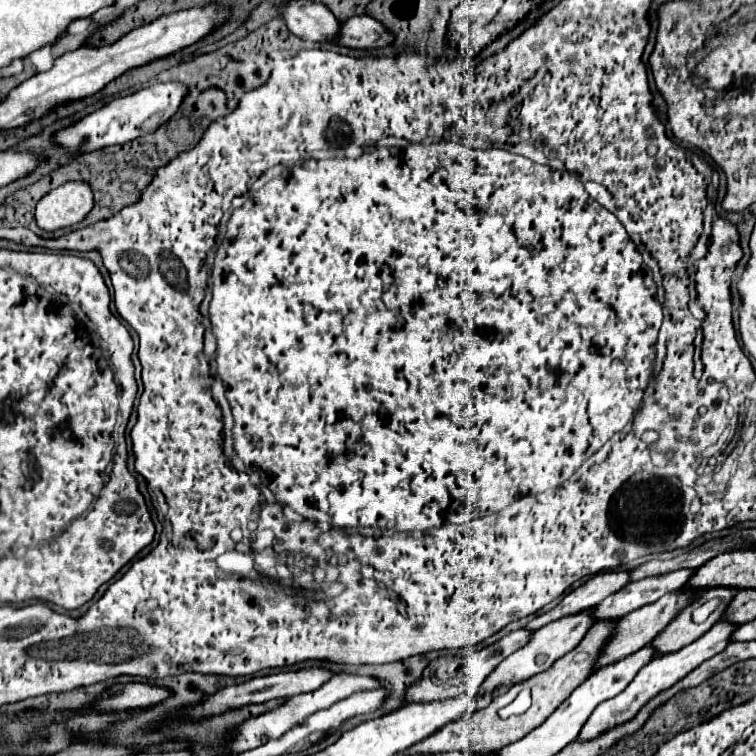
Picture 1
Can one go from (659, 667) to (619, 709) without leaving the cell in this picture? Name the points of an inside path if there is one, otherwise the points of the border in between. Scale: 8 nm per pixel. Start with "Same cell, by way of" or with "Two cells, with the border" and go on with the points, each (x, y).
Same cell, by way of (648, 685), (630, 694)

